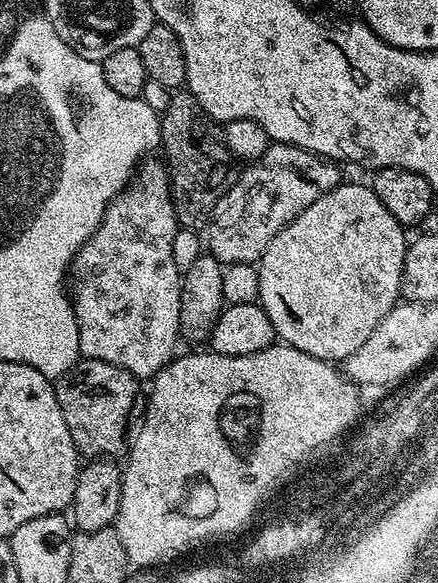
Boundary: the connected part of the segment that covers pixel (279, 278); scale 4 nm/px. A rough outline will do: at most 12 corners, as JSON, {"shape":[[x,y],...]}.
{"shape":[[341,183],[257,262],[276,338],[346,361],[401,297],[409,237]]}

